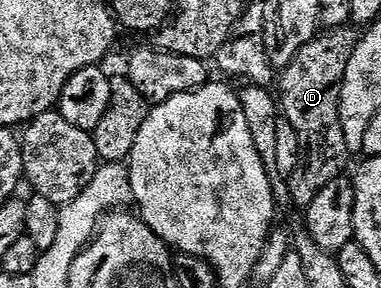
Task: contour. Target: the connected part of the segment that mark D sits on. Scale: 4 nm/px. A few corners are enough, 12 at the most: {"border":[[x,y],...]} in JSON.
{"border":[[330,28],[280,69],[301,210],[346,171],[341,84],[362,33]]}

